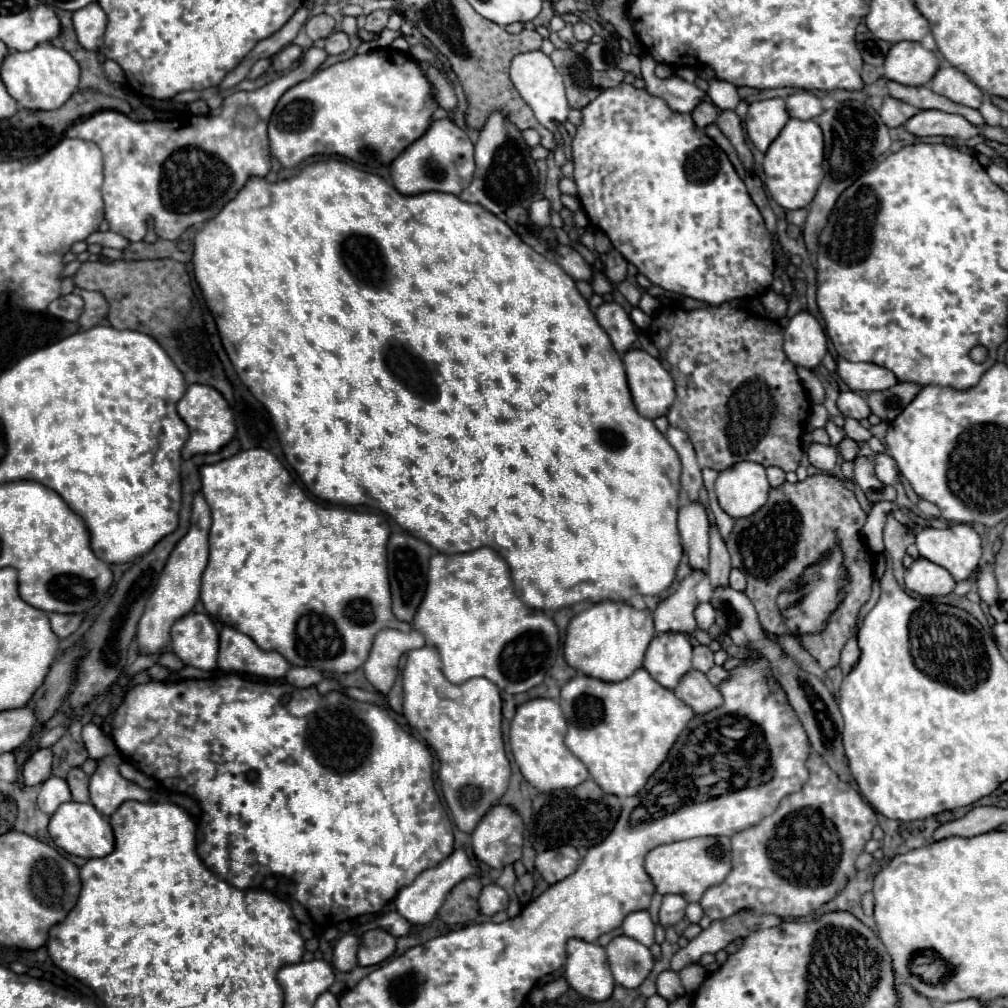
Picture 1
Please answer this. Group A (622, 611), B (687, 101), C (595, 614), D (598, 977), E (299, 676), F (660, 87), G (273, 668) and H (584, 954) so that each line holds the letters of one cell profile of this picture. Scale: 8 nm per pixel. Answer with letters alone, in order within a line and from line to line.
A C
B F
D H
E
G

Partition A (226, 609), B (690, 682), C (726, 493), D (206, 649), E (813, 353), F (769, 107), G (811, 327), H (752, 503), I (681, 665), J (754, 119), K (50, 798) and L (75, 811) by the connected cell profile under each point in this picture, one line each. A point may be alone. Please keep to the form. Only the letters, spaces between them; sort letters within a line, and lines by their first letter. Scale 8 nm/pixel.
A
B
C H
D
E G
F J
I
K
L

